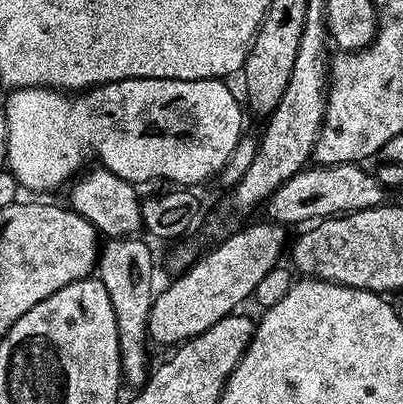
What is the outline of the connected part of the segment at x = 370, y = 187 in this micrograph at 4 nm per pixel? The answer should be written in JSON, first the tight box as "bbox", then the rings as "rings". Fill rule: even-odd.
{"bbox":[266,163,385,227],"rings":[[[352,163],[349,165],[320,165],[302,169],[293,175],[274,195],[267,198],[266,220],[276,225],[292,227],[304,223],[315,223],[336,215],[355,213],[358,209],[372,209],[385,201],[385,190],[375,178],[374,172],[366,173],[363,167]],[[302,221],[307,221],[303,222]]]}

